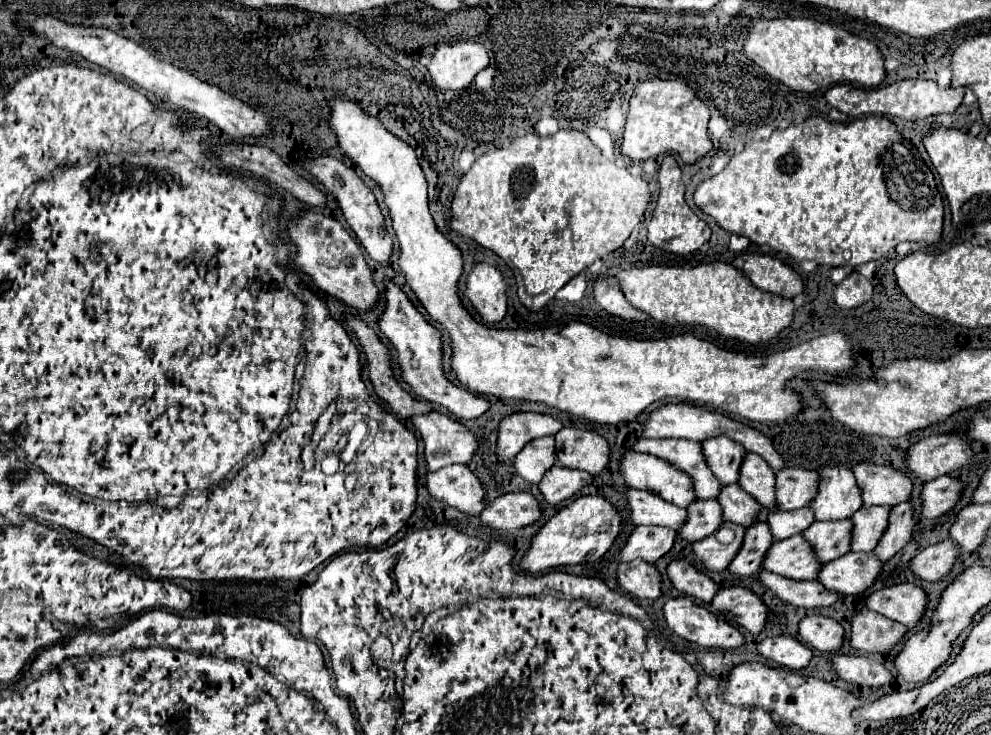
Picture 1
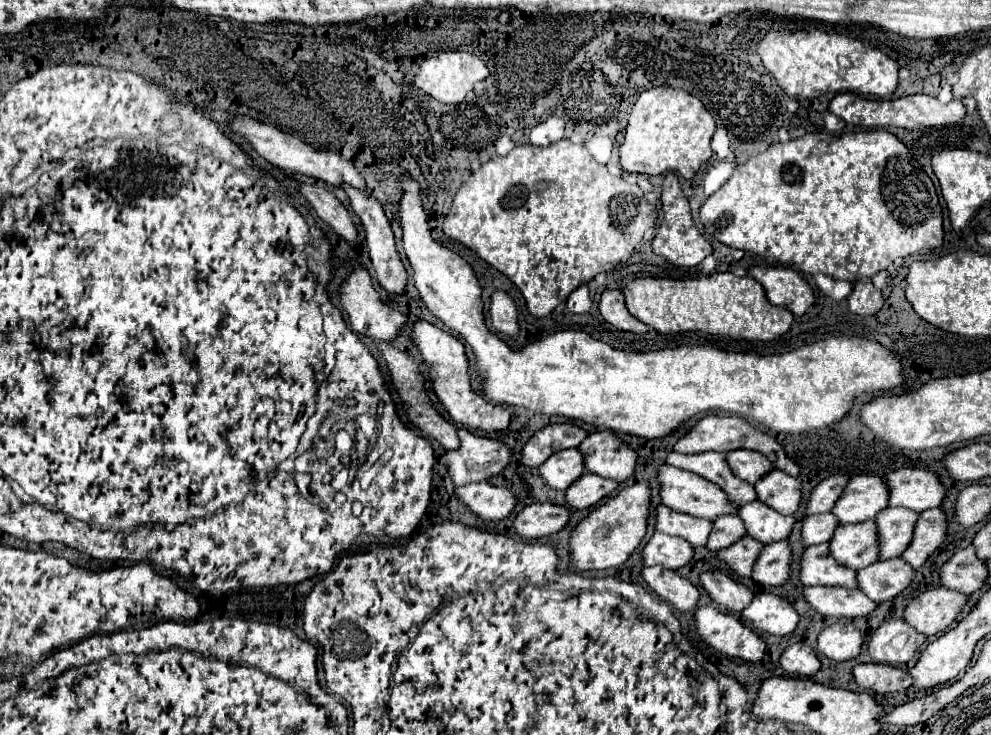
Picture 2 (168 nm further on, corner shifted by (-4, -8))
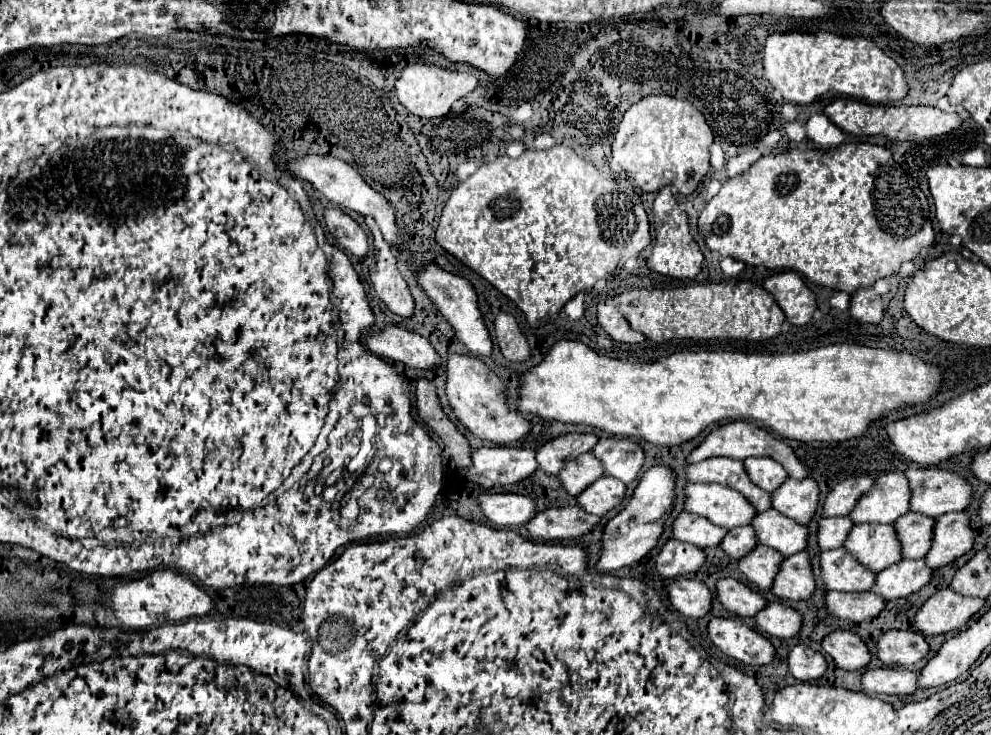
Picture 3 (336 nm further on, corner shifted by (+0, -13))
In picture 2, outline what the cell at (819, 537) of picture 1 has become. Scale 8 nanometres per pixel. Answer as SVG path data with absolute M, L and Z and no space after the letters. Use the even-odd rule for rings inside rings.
M875 520L839 526L829 542L833 558L853 570L861 570L879 560L879 532Z

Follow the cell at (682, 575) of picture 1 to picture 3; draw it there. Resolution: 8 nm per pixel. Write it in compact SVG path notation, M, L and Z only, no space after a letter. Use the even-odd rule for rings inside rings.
M719 579L715 587L721 605L729 613L735 613L739 617L755 617L757 611L761 611L767 605L763 595L755 593L737 579Z

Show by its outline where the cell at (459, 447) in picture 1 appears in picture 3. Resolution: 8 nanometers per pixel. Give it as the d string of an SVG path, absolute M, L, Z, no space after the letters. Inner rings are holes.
M479 447L471 449L471 461L473 465L469 467L469 477L475 485L483 489L491 489L495 485L513 485L525 477L529 477L537 469L535 461L535 451L533 449L519 449L519 447Z

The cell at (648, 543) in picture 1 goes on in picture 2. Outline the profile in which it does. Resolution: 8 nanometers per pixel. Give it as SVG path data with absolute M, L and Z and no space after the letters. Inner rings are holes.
M655 532L643 550L645 566L661 564L667 570L677 570L693 558L693 546L685 538L673 538L663 532Z

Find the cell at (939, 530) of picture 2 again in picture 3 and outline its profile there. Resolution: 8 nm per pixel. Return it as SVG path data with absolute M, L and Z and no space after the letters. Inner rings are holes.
M945 513L935 519L933 543L923 557L927 567L937 569L961 557L973 547L973 529L965 513Z

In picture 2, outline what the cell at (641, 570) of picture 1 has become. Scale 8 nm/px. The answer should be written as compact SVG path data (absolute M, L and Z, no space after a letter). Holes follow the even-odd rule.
M661 566L643 568L643 578L649 584L649 588L667 604L675 606L681 612L695 610L699 600L699 588L691 584L687 578Z

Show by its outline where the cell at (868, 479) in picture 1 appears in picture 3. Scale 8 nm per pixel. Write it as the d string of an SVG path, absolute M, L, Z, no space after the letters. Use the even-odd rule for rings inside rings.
M907 469L911 503L909 511L939 517L949 511L963 511L971 501L971 487L953 471L945 469Z

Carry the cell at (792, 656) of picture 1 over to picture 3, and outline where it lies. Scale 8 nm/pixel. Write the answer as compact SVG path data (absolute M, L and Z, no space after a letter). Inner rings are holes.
M795 645L789 651L789 673L797 681L813 681L819 679L827 669L825 657L817 651L811 651L811 647Z

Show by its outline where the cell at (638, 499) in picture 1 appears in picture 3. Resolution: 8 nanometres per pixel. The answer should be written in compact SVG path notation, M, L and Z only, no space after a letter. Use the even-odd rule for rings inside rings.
M685 511L679 513L673 521L673 539L693 543L699 549L717 547L725 533L727 533L727 529L721 529L721 527L705 521L705 517L695 517Z

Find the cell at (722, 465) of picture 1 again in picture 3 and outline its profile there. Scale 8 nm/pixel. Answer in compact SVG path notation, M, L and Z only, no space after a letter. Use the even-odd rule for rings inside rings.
M747 457L747 459L743 461L743 465L745 465L745 471L747 471L749 479L751 479L757 487L761 487L761 489L765 489L765 491L769 491L769 493L771 493L773 489L777 489L777 487L785 481L785 477L787 477L785 469L783 469L781 465L777 465L777 461L773 461L773 459Z

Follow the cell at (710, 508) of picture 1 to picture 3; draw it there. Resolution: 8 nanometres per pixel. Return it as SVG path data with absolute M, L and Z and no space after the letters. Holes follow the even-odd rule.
M745 525L745 527L735 527L735 529L727 531L727 535L723 537L723 541L721 541L719 547L721 547L731 559L739 559L739 557L743 557L745 553L749 553L755 545L757 545L757 539L755 539L753 527L751 527L751 525Z

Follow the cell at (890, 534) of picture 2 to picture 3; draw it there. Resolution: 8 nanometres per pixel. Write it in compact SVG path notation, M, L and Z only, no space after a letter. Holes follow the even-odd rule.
M905 513L895 523L895 533L901 543L903 559L921 559L931 545L933 537L933 519L917 513Z

